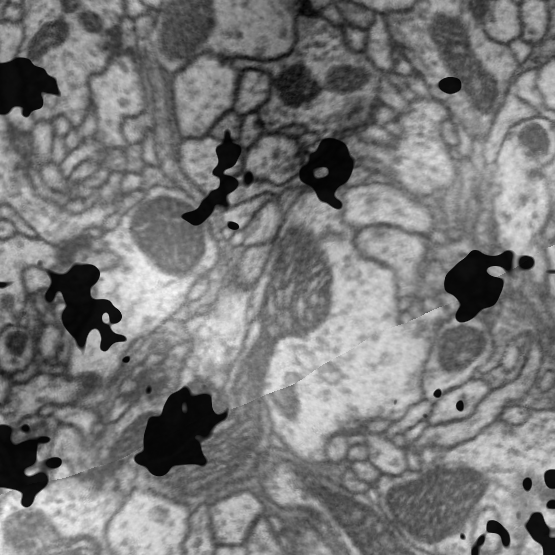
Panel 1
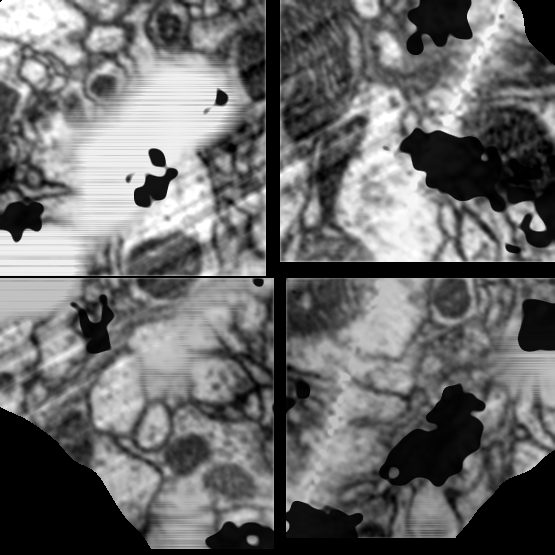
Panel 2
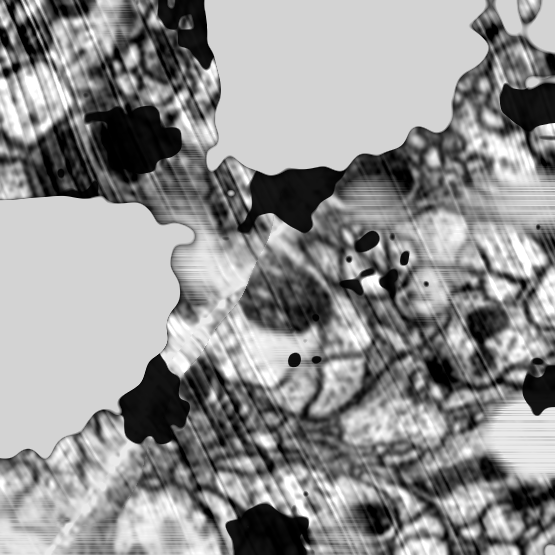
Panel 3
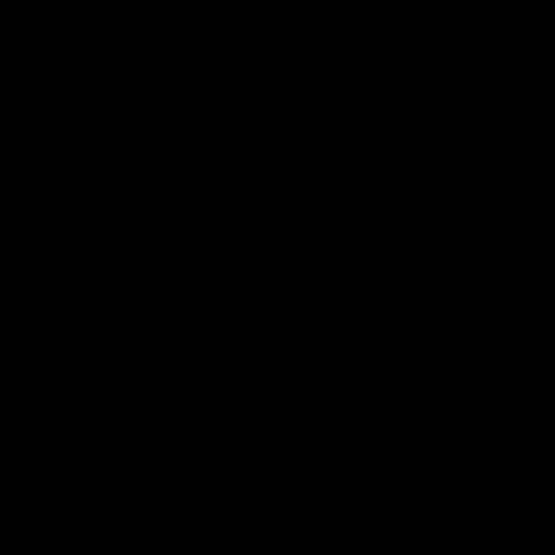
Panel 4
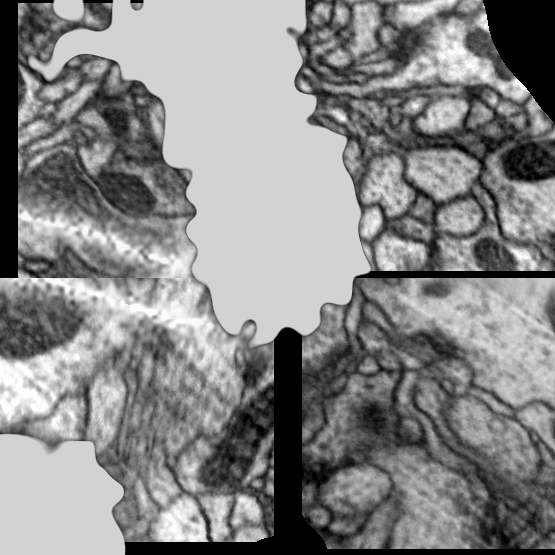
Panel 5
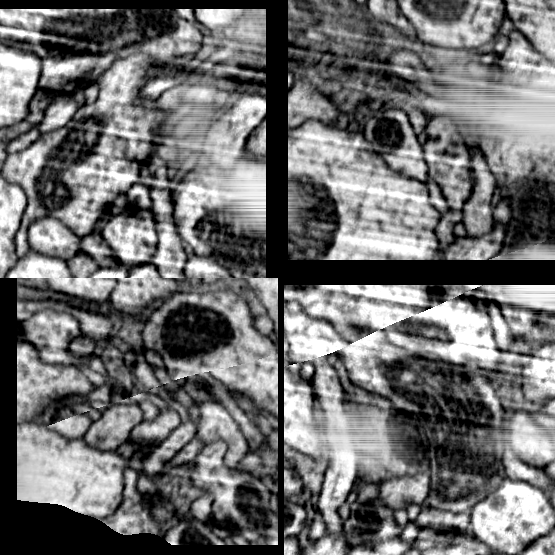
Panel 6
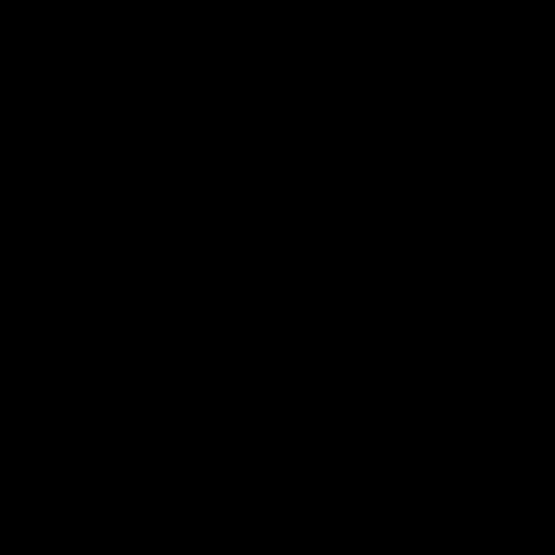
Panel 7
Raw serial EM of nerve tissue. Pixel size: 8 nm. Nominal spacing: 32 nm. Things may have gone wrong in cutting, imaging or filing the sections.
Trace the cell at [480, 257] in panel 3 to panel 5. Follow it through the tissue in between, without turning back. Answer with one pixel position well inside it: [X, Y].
[424, 209]

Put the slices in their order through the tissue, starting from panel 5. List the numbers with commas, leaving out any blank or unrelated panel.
5, 6, 2, 1, 3

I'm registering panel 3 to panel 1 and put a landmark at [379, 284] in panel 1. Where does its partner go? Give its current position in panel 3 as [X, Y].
[266, 377]

